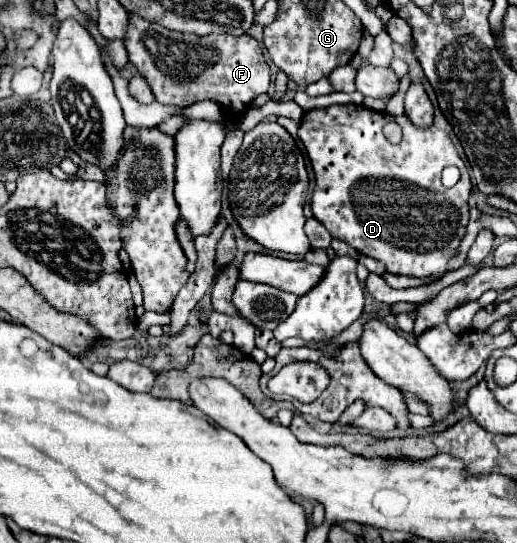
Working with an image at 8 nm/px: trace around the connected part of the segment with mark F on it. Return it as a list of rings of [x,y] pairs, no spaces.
[[[129,16],[125,38],[129,62],[147,80],[159,104],[185,108],[199,100],[217,102],[231,118],[239,118],[259,94],[269,90],[271,70],[255,38],[231,34],[181,34]]]

